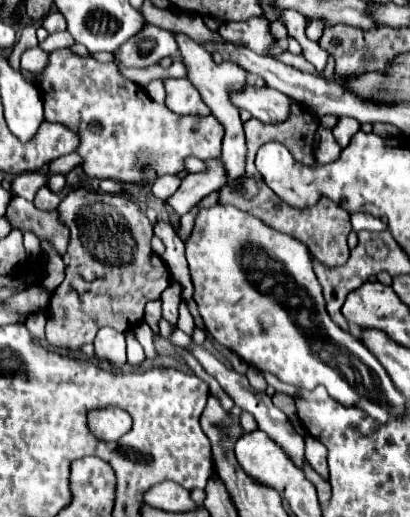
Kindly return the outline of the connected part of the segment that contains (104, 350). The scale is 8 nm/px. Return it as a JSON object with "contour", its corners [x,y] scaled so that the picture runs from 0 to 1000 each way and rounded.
{"contour":[[[249,632],[229,656],[229,671],[239,694],[263,694],[288,710],[307,702],[307,660],[302,648],[288,644],[283,636]]]}

